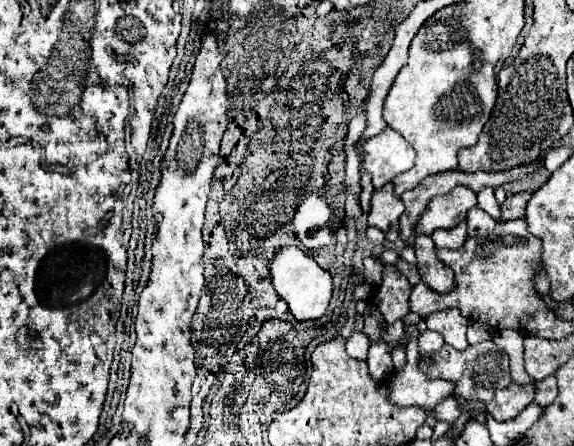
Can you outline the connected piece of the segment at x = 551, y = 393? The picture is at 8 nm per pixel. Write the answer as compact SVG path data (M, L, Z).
M554 375L542 379L536 383L536 397L534 397L534 403L540 405L540 407L548 407L558 395L558 387L556 387L556 379Z

